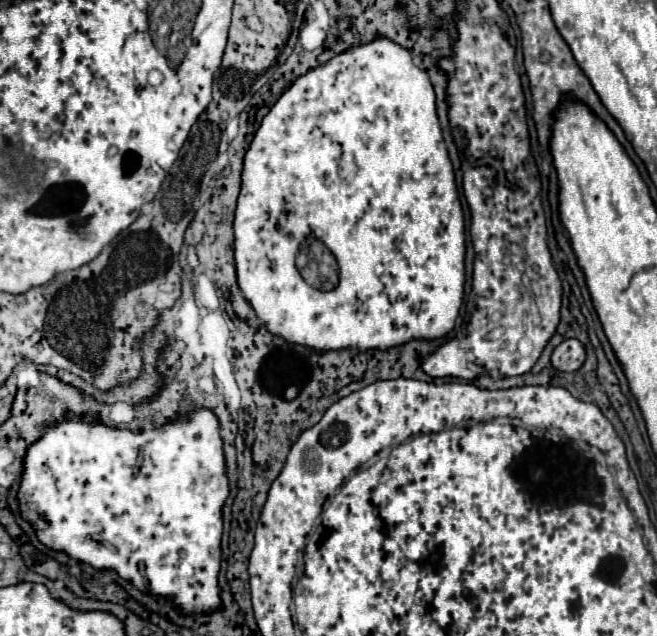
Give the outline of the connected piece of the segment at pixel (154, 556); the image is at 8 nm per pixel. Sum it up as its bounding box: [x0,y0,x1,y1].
[19,408,229,614]

